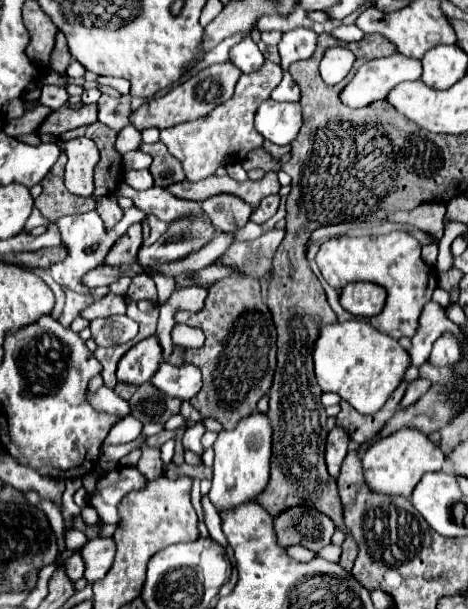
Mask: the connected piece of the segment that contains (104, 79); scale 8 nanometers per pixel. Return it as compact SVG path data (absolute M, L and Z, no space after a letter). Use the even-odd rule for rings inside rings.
M100 76L100 78L98 78L98 82L100 82L100 84L106 84L106 86L112 86L112 88L116 88L116 90L118 90L122 96L130 92L130 86L128 86L128 82L126 82L124 78L110 78L110 76Z

